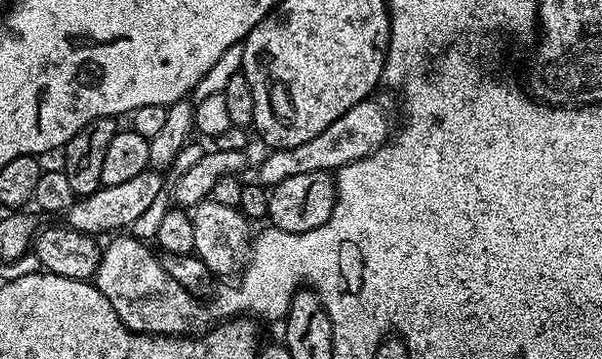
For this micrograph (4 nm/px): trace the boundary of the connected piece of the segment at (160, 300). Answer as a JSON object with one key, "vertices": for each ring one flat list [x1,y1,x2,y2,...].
{"vertices":[[116,235,100,254,100,266,94,278,96,288,110,299,110,307,133,333,151,333,157,337,188,335,192,330,194,295,178,279,161,267,159,256,153,254,136,237]]}

